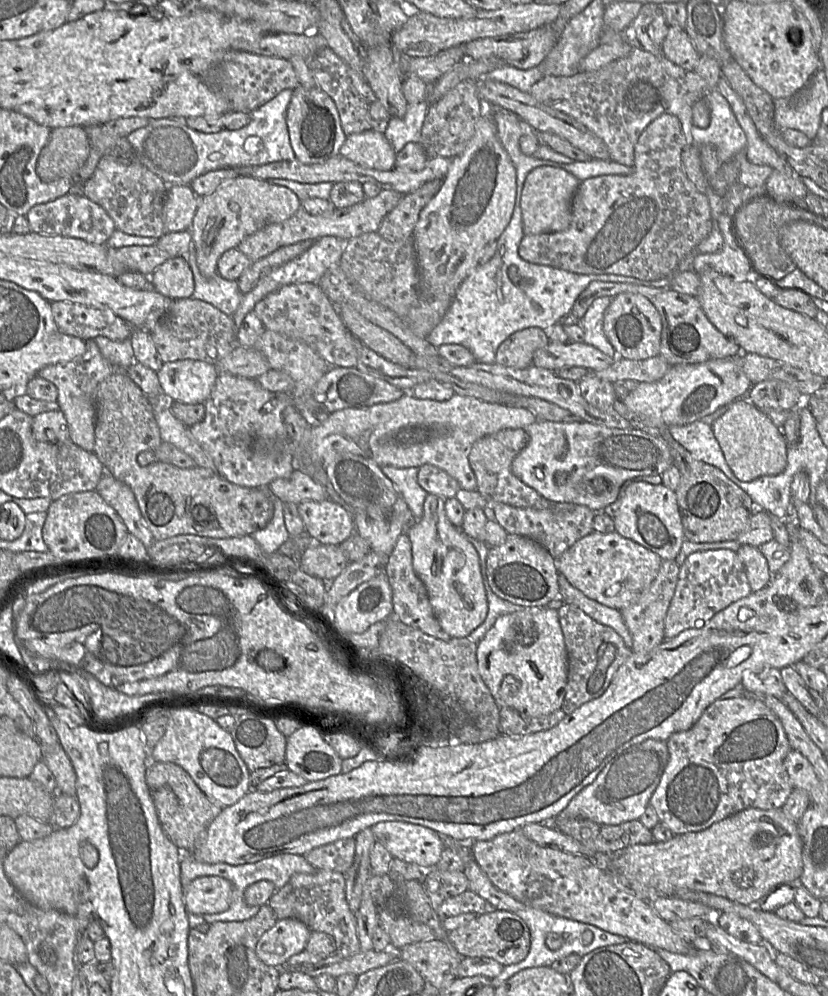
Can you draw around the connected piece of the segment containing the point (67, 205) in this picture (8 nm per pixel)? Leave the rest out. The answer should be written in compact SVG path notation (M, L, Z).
M69 192L53 201L37 204L25 217L32 232L44 236L79 238L96 245L106 244L116 230L115 223L106 210L80 192Z

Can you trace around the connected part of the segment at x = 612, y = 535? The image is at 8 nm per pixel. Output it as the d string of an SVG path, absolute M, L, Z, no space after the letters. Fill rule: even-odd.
M616 530L591 532L557 558L557 569L588 598L622 610L636 602L657 576L663 559L642 545L622 537Z

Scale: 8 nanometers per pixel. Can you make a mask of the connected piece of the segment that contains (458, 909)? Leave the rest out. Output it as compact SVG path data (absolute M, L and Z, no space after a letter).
M471 890L447 898L442 902L436 913L436 920L456 916L462 913L474 913L483 915L496 910L487 900L481 898Z

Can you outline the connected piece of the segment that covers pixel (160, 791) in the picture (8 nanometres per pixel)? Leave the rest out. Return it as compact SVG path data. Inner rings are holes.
M152 762L145 778L164 833L183 853L193 853L204 844L209 825L224 807L210 800L190 775L175 763Z

